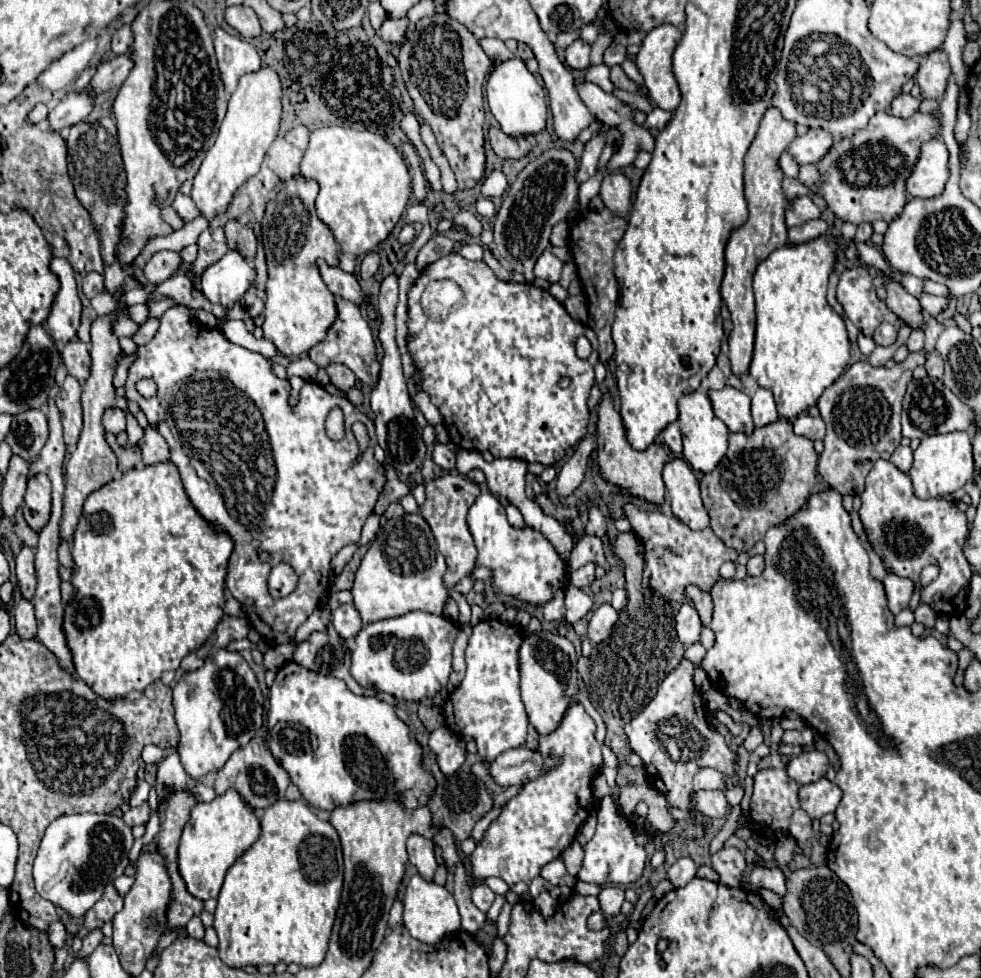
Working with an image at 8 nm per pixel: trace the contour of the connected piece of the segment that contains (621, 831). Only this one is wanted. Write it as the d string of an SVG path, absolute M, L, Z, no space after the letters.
M605 796L601 800L601 808L597 814L597 830L595 836L583 846L585 860L577 874L577 880L587 884L631 884L641 878L647 862L645 846L641 846L635 838L635 828L631 822L621 814L619 806L615 804L613 796Z

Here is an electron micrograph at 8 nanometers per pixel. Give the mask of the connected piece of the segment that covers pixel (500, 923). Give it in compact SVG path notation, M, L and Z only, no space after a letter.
M505 902L503 904L503 908L501 908L501 914L499 914L499 920L497 920L497 936L499 938L503 938L505 934L507 934L507 930L509 930L509 922L511 922L511 904L509 902Z

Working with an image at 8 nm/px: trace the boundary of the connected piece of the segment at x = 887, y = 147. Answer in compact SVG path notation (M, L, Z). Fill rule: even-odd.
M877 112L867 128L855 132L849 140L835 144L829 150L829 156L817 164L823 182L821 196L833 214L845 222L893 222L909 202L905 186L919 160L921 144L937 138L939 134L939 112L915 112L909 120L897 120L887 112Z

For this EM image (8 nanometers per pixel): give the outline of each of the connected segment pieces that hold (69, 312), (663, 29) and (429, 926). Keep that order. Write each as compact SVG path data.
M53 258L51 270L53 270L53 274L59 276L61 288L55 296L47 324L49 324L49 332L51 332L53 340L67 344L77 336L77 330L79 330L81 300L77 296L77 286L75 286L71 264L63 258Z
M671 24L657 26L645 36L645 40L641 44L641 50L637 54L637 60L635 60L639 72L643 74L649 98L653 100L655 106L659 106L661 110L667 110L667 112L673 112L681 102L679 88L677 88L677 82L675 82L673 70L671 70L671 56L673 56L673 50L675 50L679 40L681 40L681 30L677 26L671 26Z
M413 876L405 894L405 910L403 910L403 924L409 930L409 934L413 938L417 938L419 942L431 944L435 946L443 936L459 932L461 930L461 918L459 918L459 910L457 904L453 900L453 894L447 892L447 888L435 884L435 882L425 882L421 876Z

